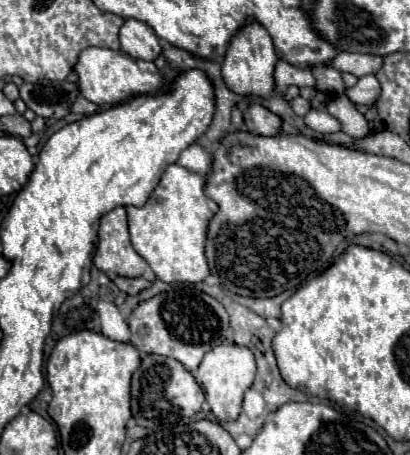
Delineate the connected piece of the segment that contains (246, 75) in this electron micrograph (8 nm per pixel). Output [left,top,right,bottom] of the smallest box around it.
[222,19,278,97]

